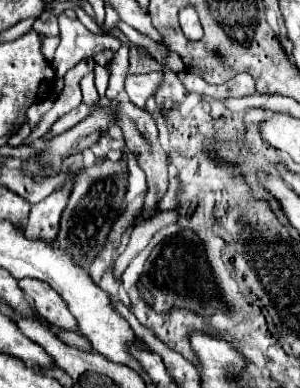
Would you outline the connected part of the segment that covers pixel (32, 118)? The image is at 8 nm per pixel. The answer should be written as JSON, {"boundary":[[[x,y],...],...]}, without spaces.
{"boundary":[[[39,101],[39,103],[31,105],[31,109],[27,109],[27,123],[31,125],[31,129],[37,127],[39,119],[47,113],[47,107],[51,107],[51,101]]]}

